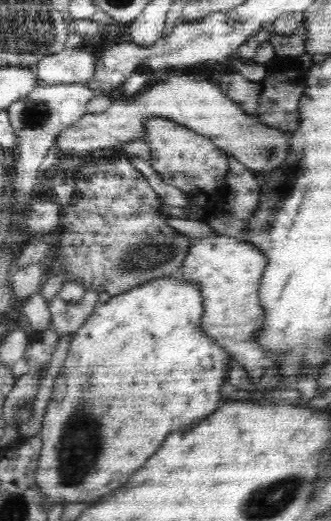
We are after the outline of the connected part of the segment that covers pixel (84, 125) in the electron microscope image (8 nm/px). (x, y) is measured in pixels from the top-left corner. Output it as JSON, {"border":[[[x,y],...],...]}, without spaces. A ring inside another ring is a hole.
{"border":[[[175,69],[175,74],[169,77],[165,76],[167,81],[157,83],[149,91],[143,93],[143,95],[138,94],[138,96],[131,97],[131,99],[116,96],[116,99],[112,100],[109,109],[103,113],[90,114],[86,112],[85,115],[81,116],[81,119],[71,124],[71,127],[67,127],[67,129],[61,131],[56,137],[56,144],[59,147],[60,154],[63,154],[63,156],[66,154],[79,156],[83,153],[91,153],[91,151],[97,149],[115,147],[117,145],[122,146],[136,139],[145,140],[146,121],[155,116],[173,120],[177,124],[189,127],[193,131],[209,137],[215,146],[227,153],[227,156],[233,157],[236,161],[239,161],[251,171],[257,173],[257,175],[268,176],[270,171],[279,167],[281,163],[285,163],[285,159],[289,155],[289,133],[269,127],[261,123],[257,117],[251,117],[244,111],[241,111],[234,101],[225,96],[219,85],[214,85],[211,81],[195,81],[193,77],[187,77],[185,73],[178,75],[177,72],[178,69]]]}

